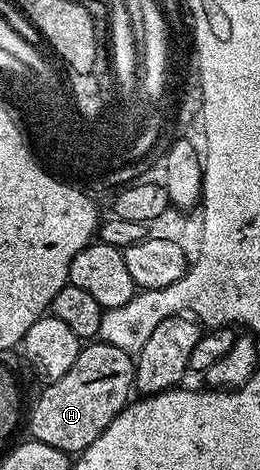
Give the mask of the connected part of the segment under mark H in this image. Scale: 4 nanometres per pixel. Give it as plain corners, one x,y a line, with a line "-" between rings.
100,341
84,344
75,357
75,365
63,373
63,377
52,380
41,391
33,403
33,412
28,412
29,431
34,440
51,445
66,453
80,453
115,421
115,417
130,402
129,390
135,387
135,359
115,345

